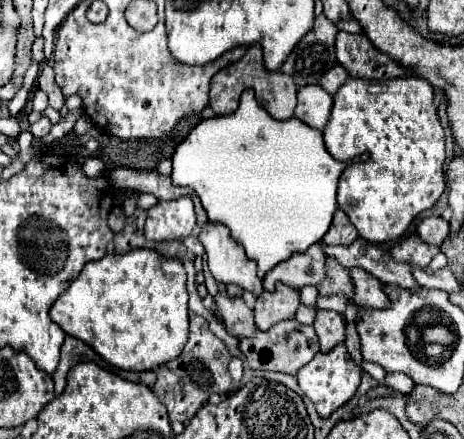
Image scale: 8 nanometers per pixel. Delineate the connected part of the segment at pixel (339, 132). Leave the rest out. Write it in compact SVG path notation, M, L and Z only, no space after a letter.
M407 76L397 80L387 80L387 92L383 94L369 94L369 81L361 78L349 78L337 94L333 96L333 108L329 120L323 128L323 142L327 152L341 160L353 162L353 158L361 154L369 154L367 162L355 162L345 168L343 178L337 186L337 204L353 226L357 228L359 236L367 242L387 242L399 238L407 226L413 222L417 214L429 210L445 190L445 134L437 118L435 94L433 86L425 82L421 76Z

